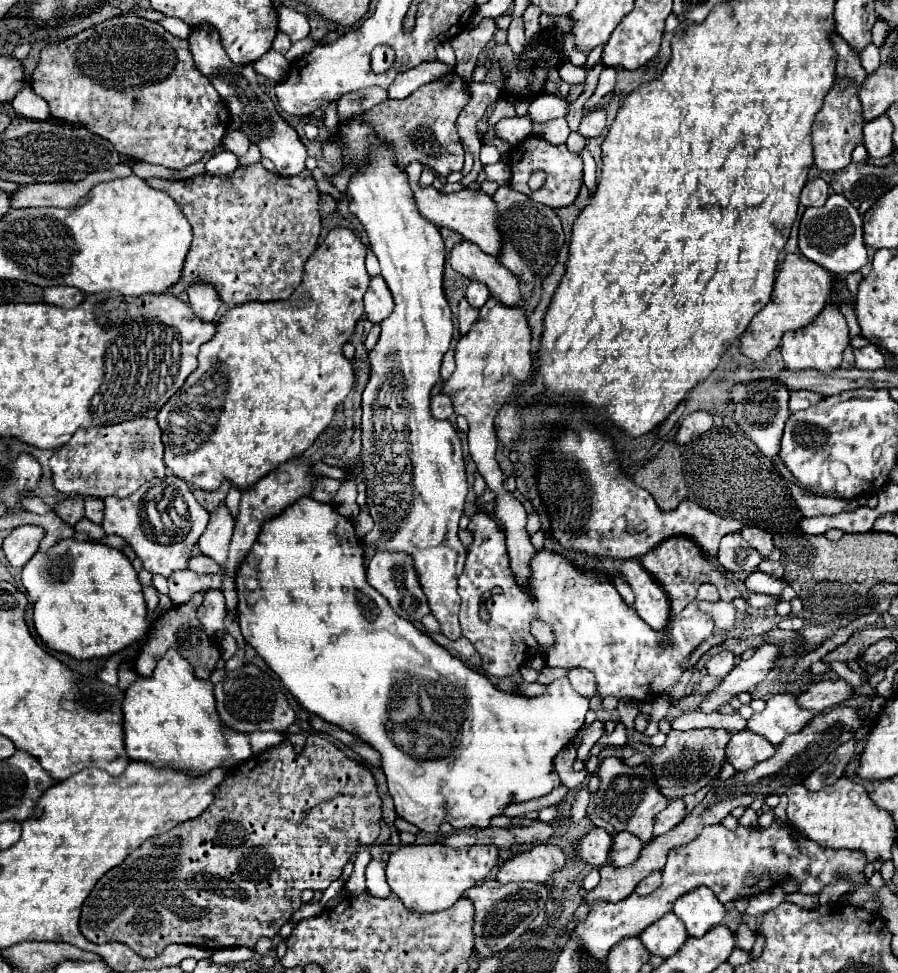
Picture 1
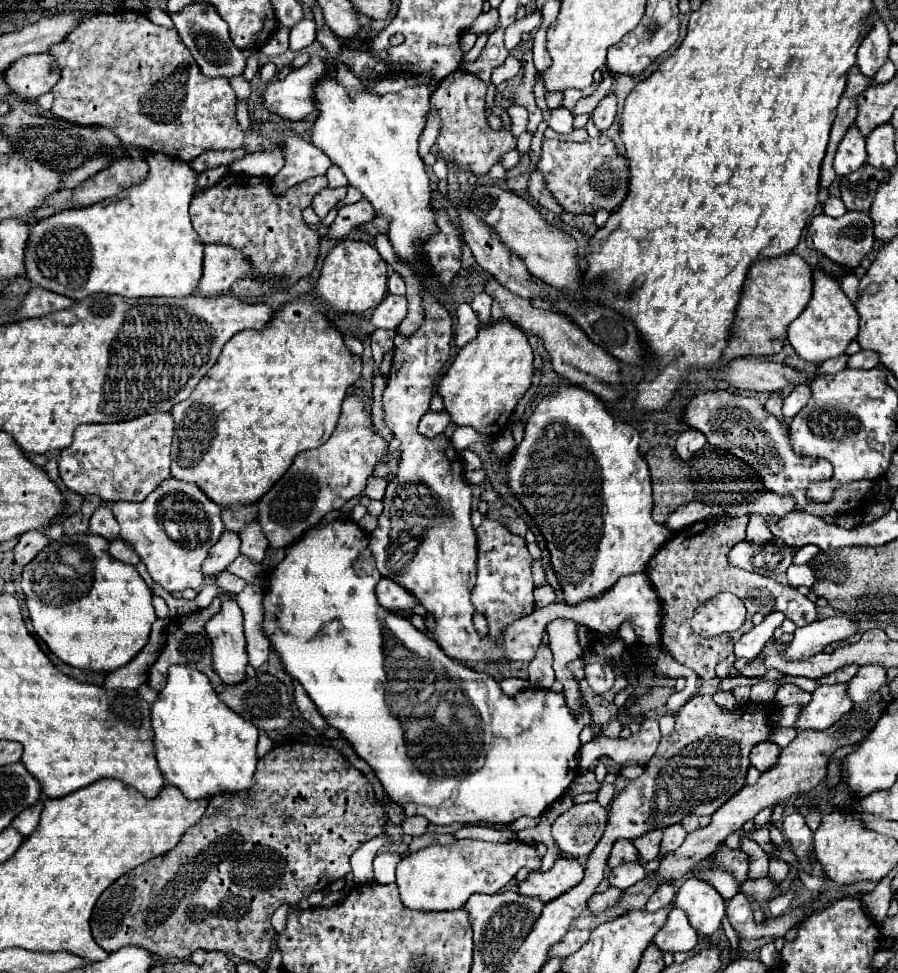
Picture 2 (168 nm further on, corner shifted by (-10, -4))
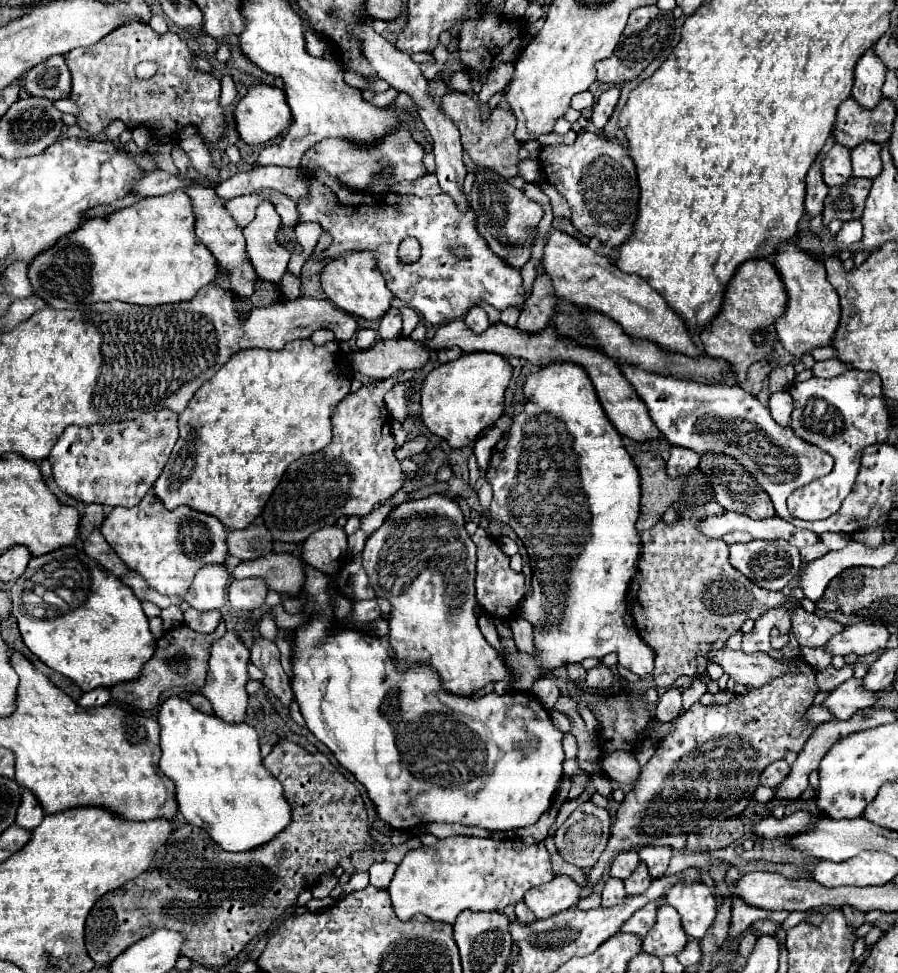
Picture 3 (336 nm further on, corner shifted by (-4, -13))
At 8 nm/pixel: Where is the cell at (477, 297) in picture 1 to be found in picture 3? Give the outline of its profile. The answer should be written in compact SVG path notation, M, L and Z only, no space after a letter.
M472 307L472 309L466 313L464 323L466 323L474 333L478 333L478 335L484 333L484 331L490 327L488 315L486 315L486 311L484 311L482 307Z

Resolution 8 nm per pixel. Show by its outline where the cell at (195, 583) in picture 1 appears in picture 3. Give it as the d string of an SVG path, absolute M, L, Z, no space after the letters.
M258 577L240 579L230 585L228 601L234 609L254 611L264 605L268 591L270 591L270 587L268 587L268 583L264 583L264 579L258 579Z

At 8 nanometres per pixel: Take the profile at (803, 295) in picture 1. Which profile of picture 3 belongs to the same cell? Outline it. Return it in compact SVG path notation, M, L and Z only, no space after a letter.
M768 259L744 261L732 281L728 281L728 289L724 289L724 309L716 315L716 323L712 321L708 329L700 331L700 341L706 355L732 361L738 383L742 385L746 381L746 369L772 353L772 343L776 341L774 319L780 317L784 307L786 293L774 265Z

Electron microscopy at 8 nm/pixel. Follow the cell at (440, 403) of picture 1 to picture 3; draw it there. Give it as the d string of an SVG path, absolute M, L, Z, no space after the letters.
M418 435L418 437L414 437L414 439L406 441L404 445L396 447L396 449L394 449L394 455L396 455L398 459L408 459L408 457L414 457L414 455L418 455L418 453L422 453L422 451L424 451L426 443L428 443L428 439L426 439L424 435Z

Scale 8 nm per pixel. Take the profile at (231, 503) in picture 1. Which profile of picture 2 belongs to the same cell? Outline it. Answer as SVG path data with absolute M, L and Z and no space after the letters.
M256 520L248 522L240 530L240 540L242 540L242 554L246 554L248 560L254 560L256 564L260 564L264 560L264 556L266 556L268 540L262 534L262 528L256 524Z

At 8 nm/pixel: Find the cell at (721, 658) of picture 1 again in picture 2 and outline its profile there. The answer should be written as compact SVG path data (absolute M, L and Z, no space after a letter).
M770 612L768 616L764 616L764 620L754 626L748 634L742 636L742 640L738 640L734 644L734 656L736 660L746 658L746 660L754 660L758 656L758 652L764 648L764 644L774 636L774 630L784 622L784 614L782 612Z

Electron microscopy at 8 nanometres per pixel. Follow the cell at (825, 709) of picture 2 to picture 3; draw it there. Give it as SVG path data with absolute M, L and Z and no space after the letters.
M850 677L844 681L838 689L830 693L830 697L824 701L824 705L834 713L836 719L850 719L858 709L872 707L880 695L868 693L862 685L862 679Z

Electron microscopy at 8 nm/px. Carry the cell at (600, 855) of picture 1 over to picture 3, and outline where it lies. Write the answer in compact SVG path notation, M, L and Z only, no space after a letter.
M624 851L624 853L618 853L612 861L612 869L610 869L610 875L616 877L616 879L626 879L630 877L636 867L640 865L640 857L636 851Z

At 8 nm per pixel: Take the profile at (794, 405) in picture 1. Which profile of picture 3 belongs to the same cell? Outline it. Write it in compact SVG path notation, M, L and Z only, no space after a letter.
M788 391L772 393L770 401L768 401L768 407L770 407L770 413L772 413L774 421L780 423L782 427L786 427L788 421L790 421L790 413L794 409L794 401L792 401L790 393Z

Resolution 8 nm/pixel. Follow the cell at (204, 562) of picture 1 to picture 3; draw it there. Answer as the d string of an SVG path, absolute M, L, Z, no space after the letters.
M270 553L256 561L240 563L232 577L244 579L244 577L262 577L268 581L270 589L288 597L296 597L300 589L304 587L304 569L306 563L290 553Z

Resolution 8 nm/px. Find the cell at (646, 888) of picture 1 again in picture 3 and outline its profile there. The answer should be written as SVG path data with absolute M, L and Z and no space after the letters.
M646 903L642 909L638 909L624 925L620 931L624 933L632 933L632 935L638 935L638 937L644 937L654 921L656 921L656 911L658 911L658 905L656 903Z

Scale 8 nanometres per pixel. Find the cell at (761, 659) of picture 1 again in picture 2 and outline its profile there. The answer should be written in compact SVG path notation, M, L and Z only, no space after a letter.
M834 616L834 618L822 618L814 624L806 624L802 628L796 628L790 642L778 640L778 652L786 656L786 660L808 660L810 656L822 652L828 644L836 640L846 640L856 632L856 624L848 618Z

